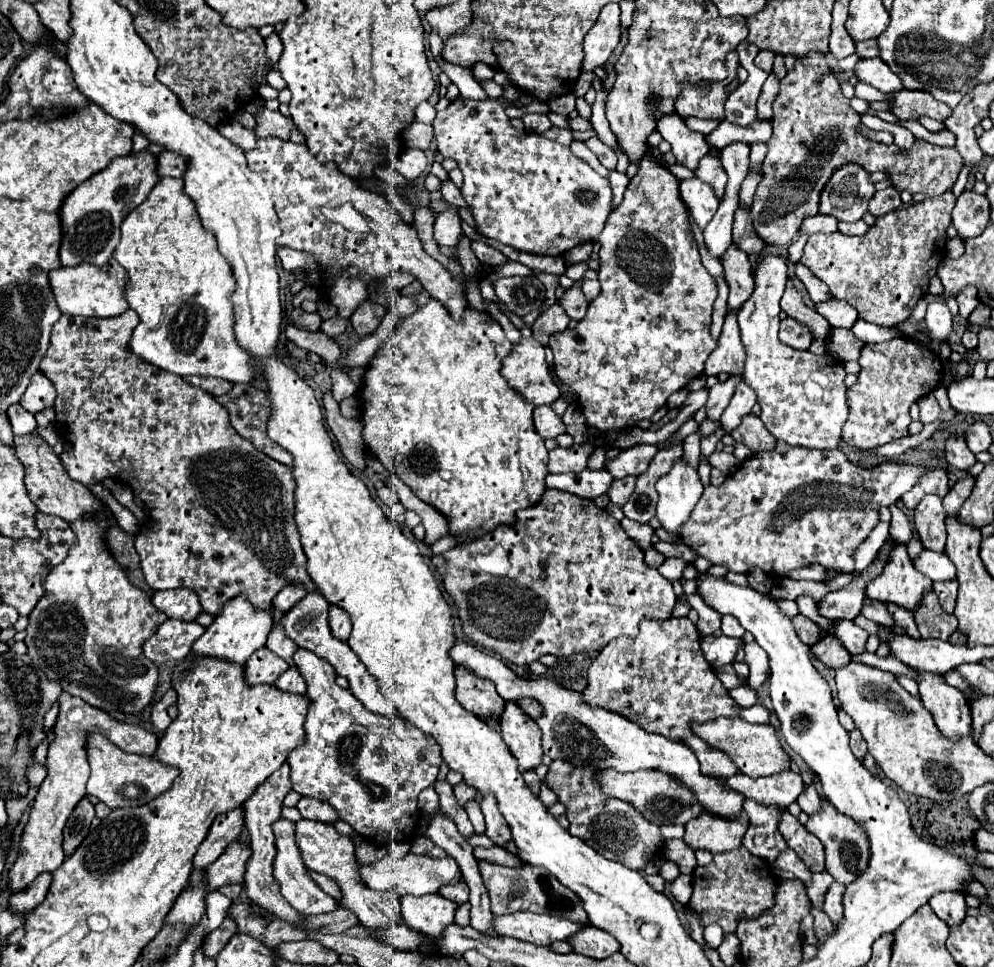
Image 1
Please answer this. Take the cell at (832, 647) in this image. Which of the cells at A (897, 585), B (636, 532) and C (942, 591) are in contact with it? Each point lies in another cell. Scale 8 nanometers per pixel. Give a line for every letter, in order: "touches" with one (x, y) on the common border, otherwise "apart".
A: apart
B: apart
C: apart

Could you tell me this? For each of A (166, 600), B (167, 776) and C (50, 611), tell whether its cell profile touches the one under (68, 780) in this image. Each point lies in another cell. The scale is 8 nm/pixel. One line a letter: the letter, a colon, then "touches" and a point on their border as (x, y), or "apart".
A: apart
B: touches (114, 745)
C: touches (85, 701)

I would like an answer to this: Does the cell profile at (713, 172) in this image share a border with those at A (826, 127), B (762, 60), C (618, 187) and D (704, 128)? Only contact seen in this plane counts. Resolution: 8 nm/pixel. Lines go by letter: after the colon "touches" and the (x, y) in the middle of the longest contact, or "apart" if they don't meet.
A: apart
B: apart
C: apart
D: apart

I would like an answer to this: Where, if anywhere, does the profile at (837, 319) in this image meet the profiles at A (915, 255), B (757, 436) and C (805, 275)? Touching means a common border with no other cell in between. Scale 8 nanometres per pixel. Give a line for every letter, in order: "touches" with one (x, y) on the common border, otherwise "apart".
A: touches (848, 303)
B: apart
C: touches (823, 301)

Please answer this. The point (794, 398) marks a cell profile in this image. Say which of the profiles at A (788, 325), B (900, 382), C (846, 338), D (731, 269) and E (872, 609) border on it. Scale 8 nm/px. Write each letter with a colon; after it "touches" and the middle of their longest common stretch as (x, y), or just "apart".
A: touches (786, 343)
B: touches (847, 413)
C: touches (834, 357)
D: touches (750, 294)
E: apart

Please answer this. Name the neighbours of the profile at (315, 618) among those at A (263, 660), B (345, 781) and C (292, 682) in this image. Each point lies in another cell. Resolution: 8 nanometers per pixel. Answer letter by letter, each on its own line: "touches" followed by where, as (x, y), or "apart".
A: apart
B: touches (369, 709)
C: apart

